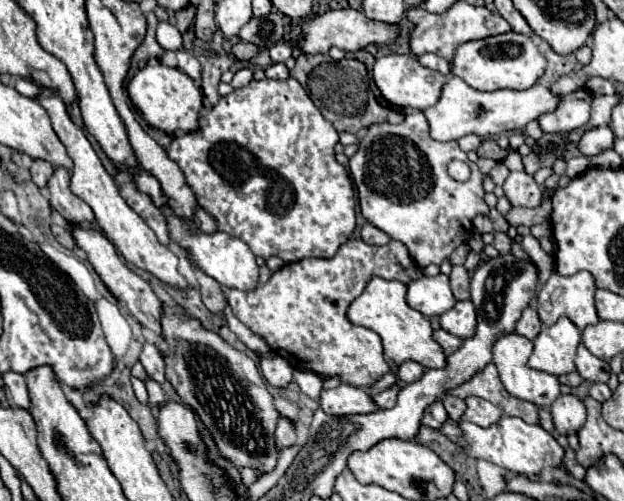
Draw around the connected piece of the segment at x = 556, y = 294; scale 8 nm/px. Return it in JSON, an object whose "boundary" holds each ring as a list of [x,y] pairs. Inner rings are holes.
{"boundary":[[[580,271],[568,277],[552,273],[550,279],[538,289],[538,295],[536,295],[536,311],[540,315],[540,321],[544,325],[554,325],[562,315],[566,315],[578,329],[596,325],[600,319],[594,307],[594,293],[596,293],[596,283],[588,271]]]}

